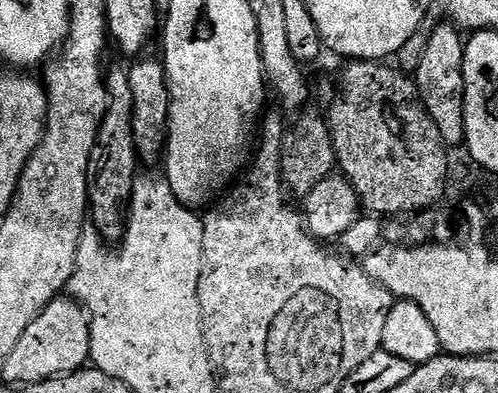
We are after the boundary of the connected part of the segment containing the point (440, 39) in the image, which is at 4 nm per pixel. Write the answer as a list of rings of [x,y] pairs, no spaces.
[[[452,24],[435,27],[429,39],[424,39],[419,68],[415,72],[415,81],[423,104],[431,120],[435,120],[435,128],[439,128],[445,143],[453,148],[460,147],[465,141],[465,44],[466,39],[458,27]]]

